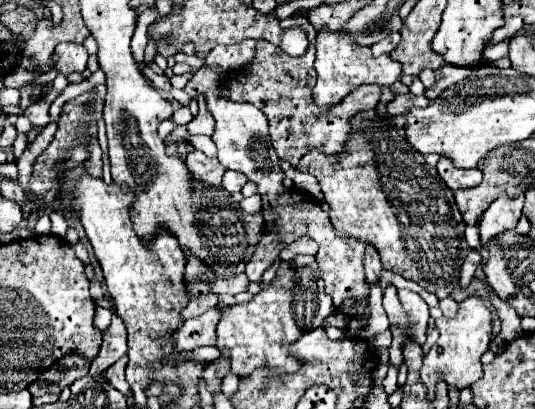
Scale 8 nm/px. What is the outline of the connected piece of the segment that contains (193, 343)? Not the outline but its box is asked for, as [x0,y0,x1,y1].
[171,309,221,351]

